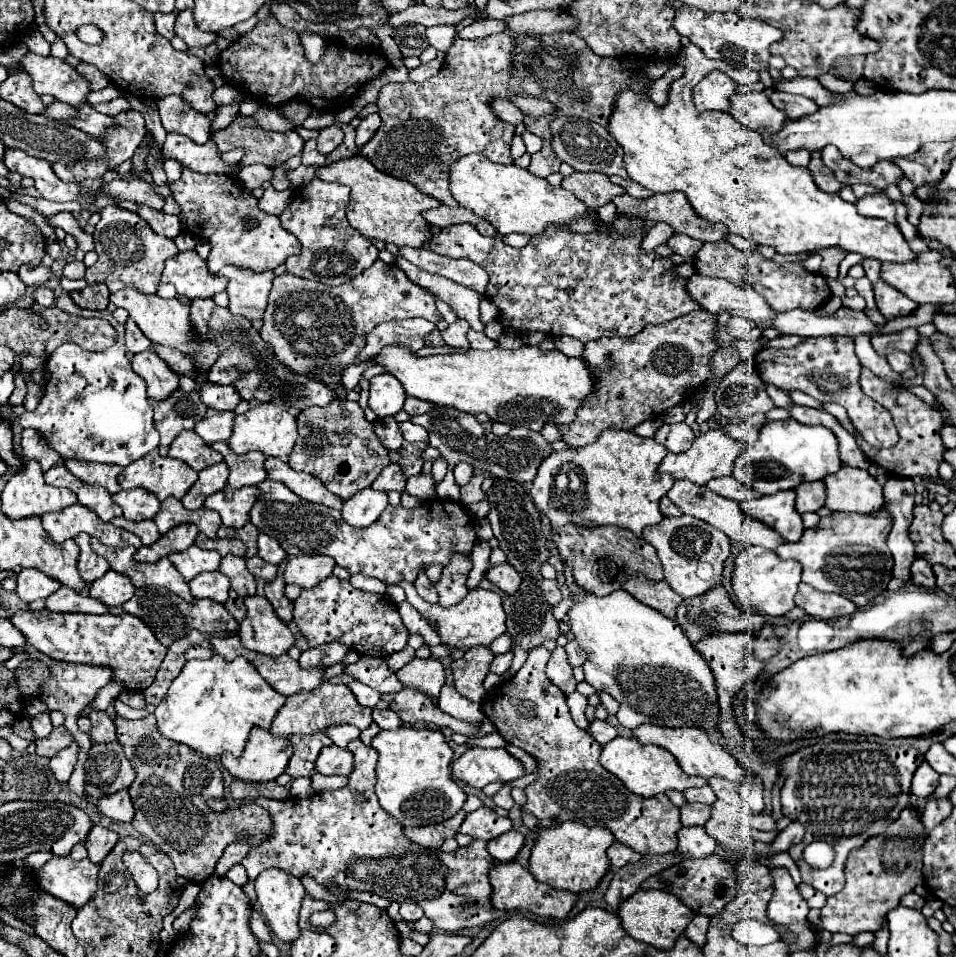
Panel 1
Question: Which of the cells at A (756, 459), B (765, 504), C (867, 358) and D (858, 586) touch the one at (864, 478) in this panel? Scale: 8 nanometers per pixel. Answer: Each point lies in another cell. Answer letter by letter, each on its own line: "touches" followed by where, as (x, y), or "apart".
A: touches (833, 472)
B: apart
C: apart
D: touches (858, 512)

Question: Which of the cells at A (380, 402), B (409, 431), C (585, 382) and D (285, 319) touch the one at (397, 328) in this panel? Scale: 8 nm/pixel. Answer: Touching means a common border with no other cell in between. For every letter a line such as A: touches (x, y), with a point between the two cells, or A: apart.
A: apart
B: apart
C: touches (394, 345)
D: touches (387, 322)

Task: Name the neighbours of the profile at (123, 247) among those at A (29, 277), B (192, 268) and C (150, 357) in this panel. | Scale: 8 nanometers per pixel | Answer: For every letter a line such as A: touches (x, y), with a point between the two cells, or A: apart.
A: apart
B: touches (164, 263)
C: apart

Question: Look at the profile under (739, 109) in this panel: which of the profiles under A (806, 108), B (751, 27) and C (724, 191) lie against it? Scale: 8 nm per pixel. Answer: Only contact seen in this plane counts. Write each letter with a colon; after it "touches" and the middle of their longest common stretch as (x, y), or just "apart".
A: touches (778, 108)
B: apart
C: touches (745, 126)

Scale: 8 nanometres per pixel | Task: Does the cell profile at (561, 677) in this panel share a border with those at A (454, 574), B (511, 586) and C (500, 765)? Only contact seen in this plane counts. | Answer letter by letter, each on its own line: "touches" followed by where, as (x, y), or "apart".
A: apart
B: apart
C: apart

